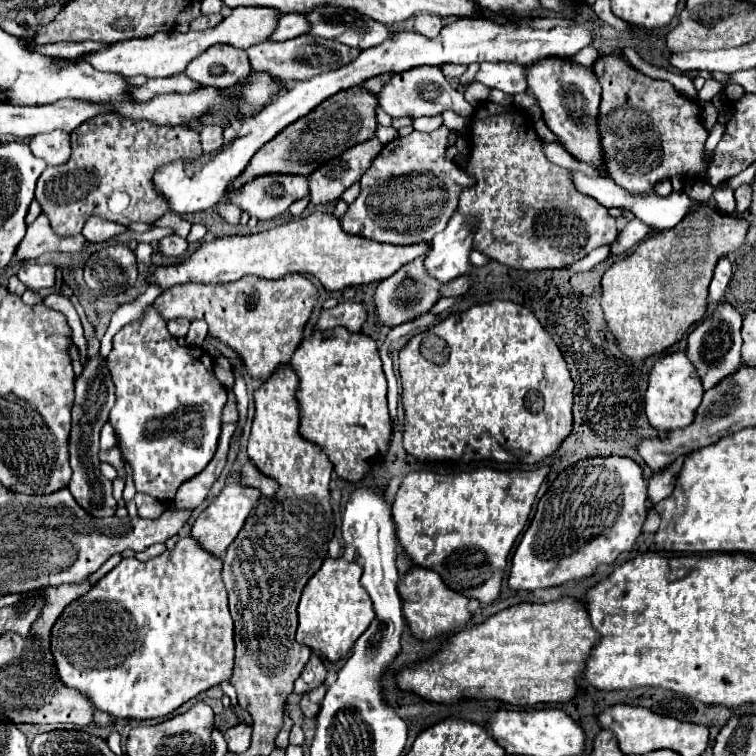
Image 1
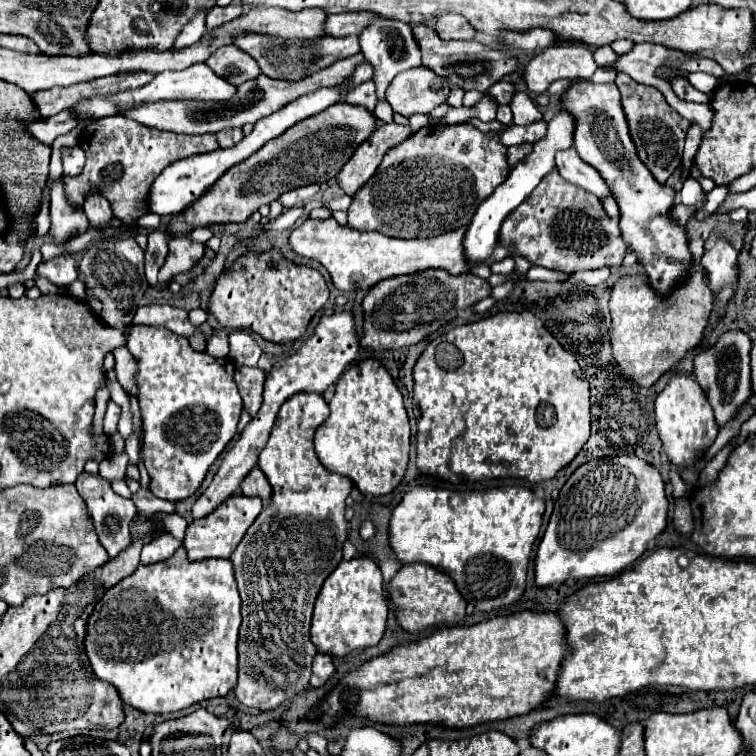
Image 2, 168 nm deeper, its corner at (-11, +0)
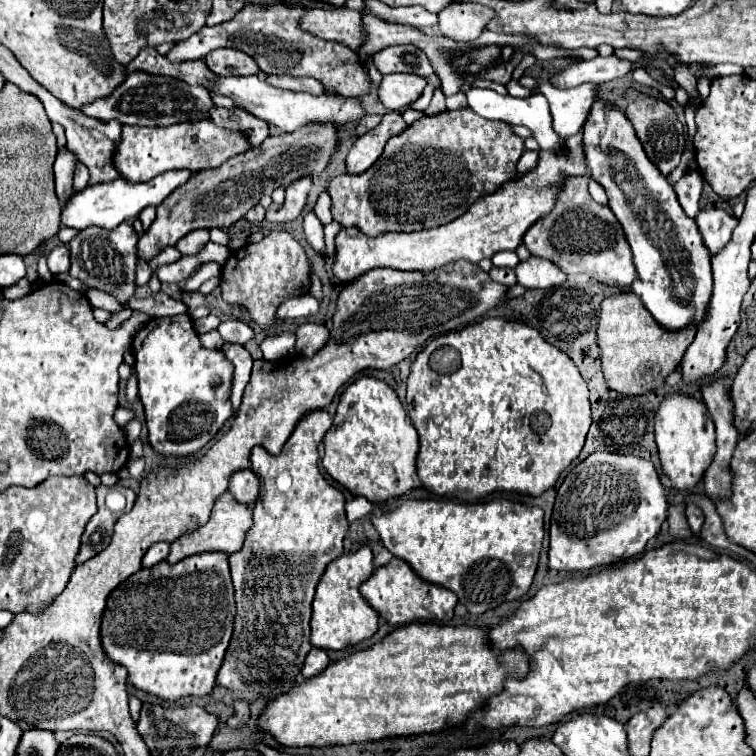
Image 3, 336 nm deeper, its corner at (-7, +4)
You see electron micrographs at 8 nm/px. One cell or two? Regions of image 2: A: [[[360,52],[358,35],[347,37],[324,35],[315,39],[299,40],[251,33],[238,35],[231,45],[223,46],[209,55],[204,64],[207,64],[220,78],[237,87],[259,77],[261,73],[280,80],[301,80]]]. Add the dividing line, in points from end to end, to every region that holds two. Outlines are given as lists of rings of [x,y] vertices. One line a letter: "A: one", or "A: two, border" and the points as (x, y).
A: two, border (233, 42), (255, 60), (261, 72)

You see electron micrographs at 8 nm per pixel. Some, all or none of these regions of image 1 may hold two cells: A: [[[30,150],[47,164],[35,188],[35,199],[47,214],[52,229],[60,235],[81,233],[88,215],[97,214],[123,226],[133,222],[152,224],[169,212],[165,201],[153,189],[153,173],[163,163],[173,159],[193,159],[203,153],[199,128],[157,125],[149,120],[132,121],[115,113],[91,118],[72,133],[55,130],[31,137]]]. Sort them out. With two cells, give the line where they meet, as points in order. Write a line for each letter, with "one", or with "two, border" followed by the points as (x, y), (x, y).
A: two, border (69, 133), (69, 158), (60, 165), (47, 166)

